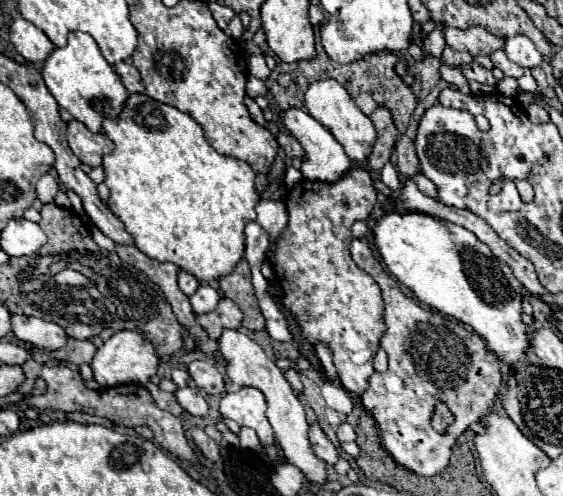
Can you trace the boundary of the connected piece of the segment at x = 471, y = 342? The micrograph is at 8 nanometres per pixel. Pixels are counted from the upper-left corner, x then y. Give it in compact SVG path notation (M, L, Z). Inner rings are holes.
M365 237L351 241L351 257L377 281L379 287L383 287L383 319L387 323L381 347L389 357L389 369L385 373L371 375L361 401L381 429L383 447L399 465L423 477L439 475L447 469L453 443L471 429L471 425L479 423L487 411L491 411L491 405L503 385L499 361L485 349L483 341L473 331L461 327L457 319L445 319L437 311L423 309L415 299L407 297L401 291L399 281L385 271L379 259L375 259ZM437 397L455 415L455 423L445 435L431 427Z

